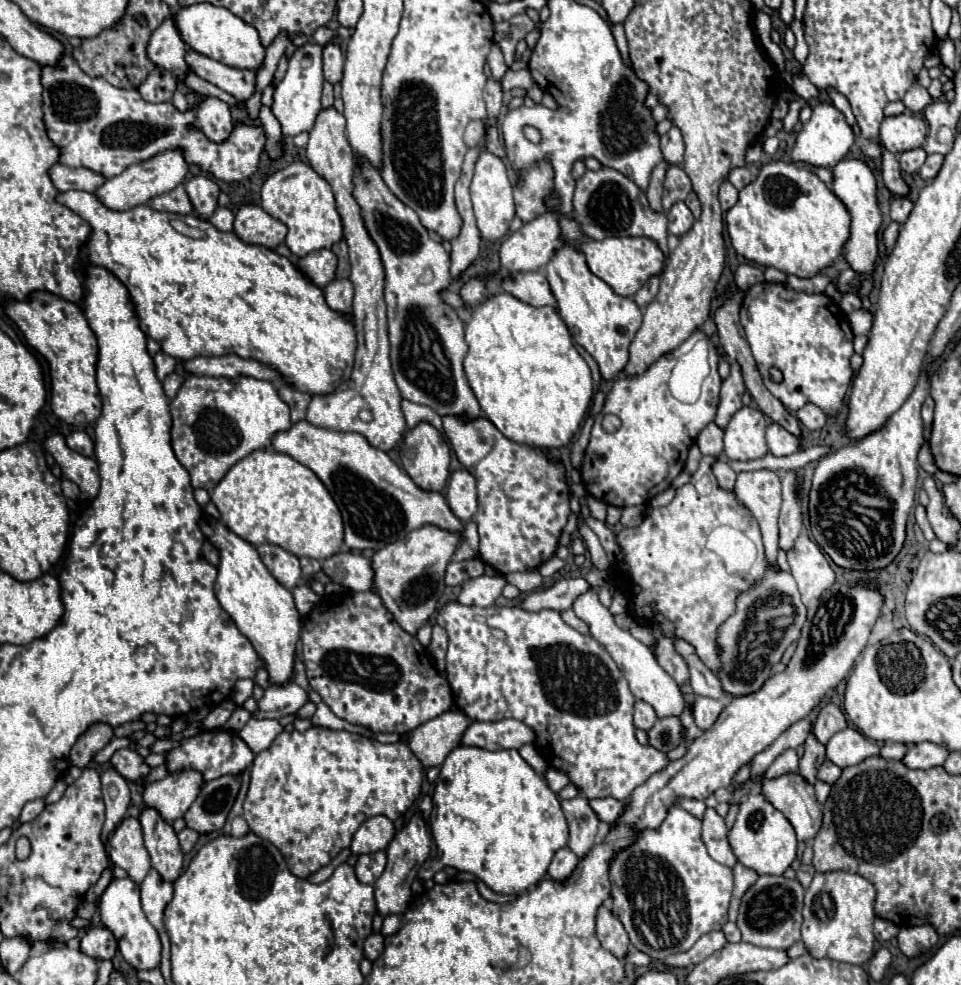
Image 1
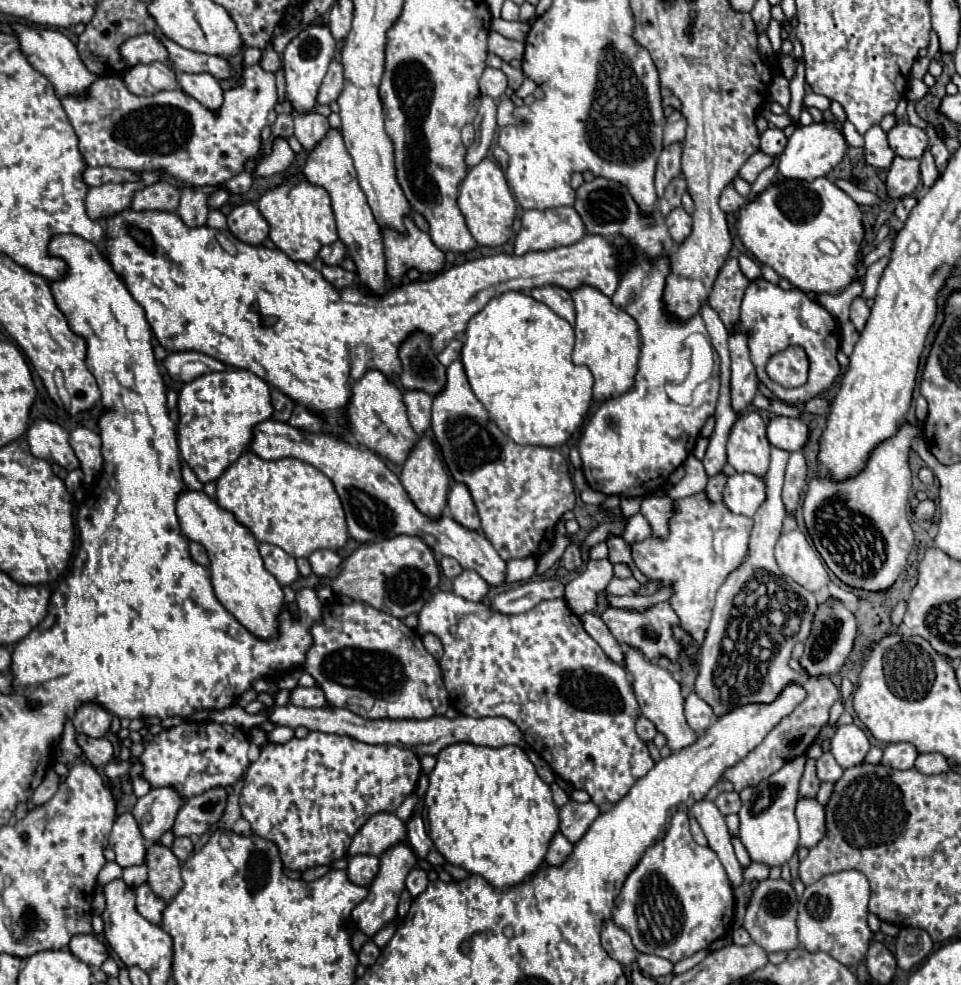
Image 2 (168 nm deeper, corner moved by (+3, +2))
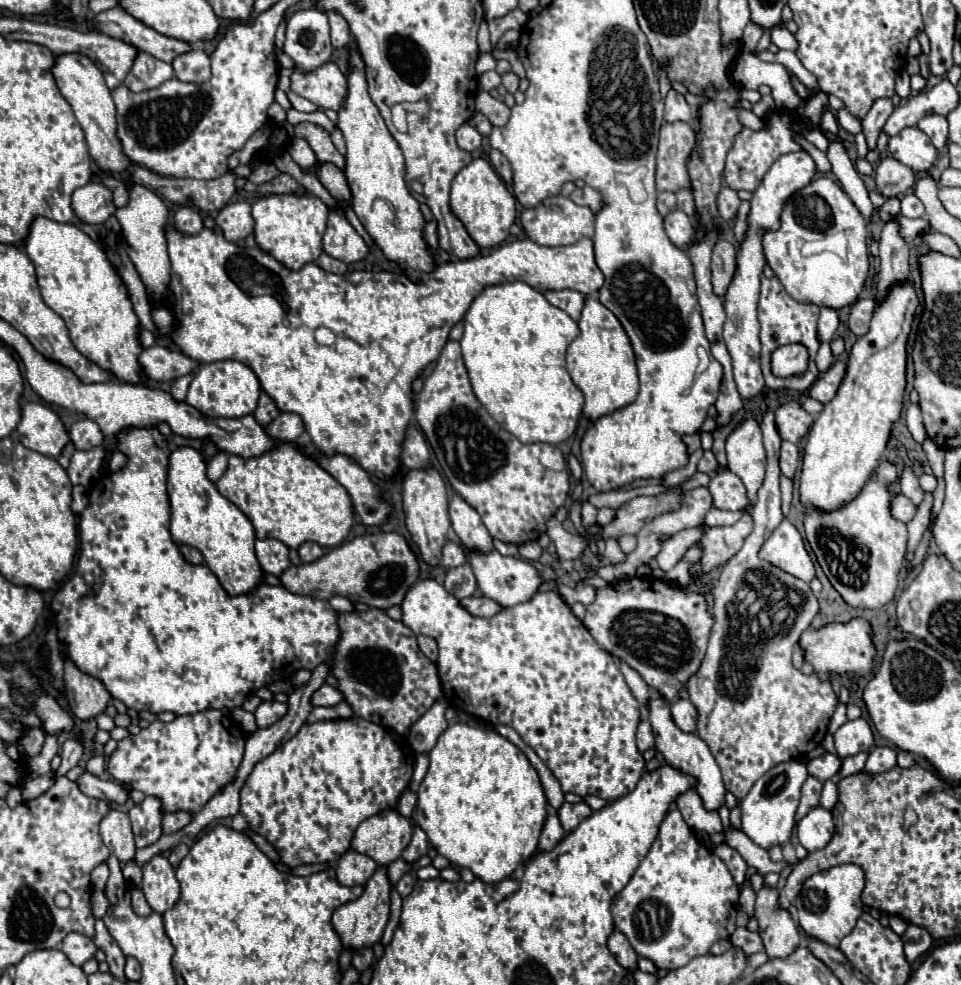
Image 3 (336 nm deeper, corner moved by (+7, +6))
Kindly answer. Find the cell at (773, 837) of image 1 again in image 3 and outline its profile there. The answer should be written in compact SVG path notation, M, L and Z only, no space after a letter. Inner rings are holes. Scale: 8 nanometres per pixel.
M785 761L767 771L747 797L741 801L741 815L743 815L743 833L759 847L771 849L775 845L785 845L791 839L795 829L795 811L801 797L801 785L809 777L807 767L801 761Z

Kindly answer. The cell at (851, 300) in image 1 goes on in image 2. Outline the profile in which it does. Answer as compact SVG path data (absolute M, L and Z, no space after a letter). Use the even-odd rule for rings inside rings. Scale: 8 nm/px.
M857 297L851 303L851 321L857 327L857 331L863 331L865 323L867 323L867 317L869 317L869 307L867 307L867 303L865 303L863 297Z

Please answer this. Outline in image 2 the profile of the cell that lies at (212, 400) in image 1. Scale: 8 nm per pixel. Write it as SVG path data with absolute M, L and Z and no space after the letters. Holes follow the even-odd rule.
M227 369L223 373L207 373L183 385L177 401L179 425L177 441L183 461L193 469L201 483L217 481L223 471L249 449L253 427L273 417L271 389L251 371Z

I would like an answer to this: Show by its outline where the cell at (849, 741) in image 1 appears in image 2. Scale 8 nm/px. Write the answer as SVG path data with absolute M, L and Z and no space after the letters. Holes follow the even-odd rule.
M857 725L839 727L831 739L831 753L843 769L861 763L867 751L869 751L869 739Z

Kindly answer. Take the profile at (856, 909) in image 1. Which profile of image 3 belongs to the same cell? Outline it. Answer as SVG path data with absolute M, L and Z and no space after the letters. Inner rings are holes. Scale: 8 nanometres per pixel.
M851 863L837 865L827 871L819 871L811 875L803 883L803 889L795 899L795 907L799 911L799 925L805 929L807 935L837 947L839 941L845 935L849 935L849 931L853 931L859 915L863 913L863 903L861 903L863 885L865 885L863 869Z

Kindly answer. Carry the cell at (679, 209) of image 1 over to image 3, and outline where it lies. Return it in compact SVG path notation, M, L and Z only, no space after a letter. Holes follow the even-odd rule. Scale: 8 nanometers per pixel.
M679 209L671 211L665 217L665 231L667 231L671 243L679 249L687 249L689 243L693 241L693 235L695 235L695 227L693 227L691 219Z

